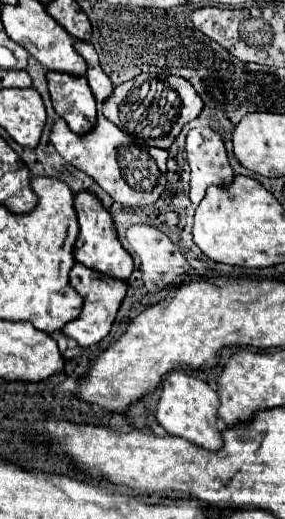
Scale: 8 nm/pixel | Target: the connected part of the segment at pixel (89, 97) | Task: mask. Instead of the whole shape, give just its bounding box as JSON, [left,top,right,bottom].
[47,73,97,135]

